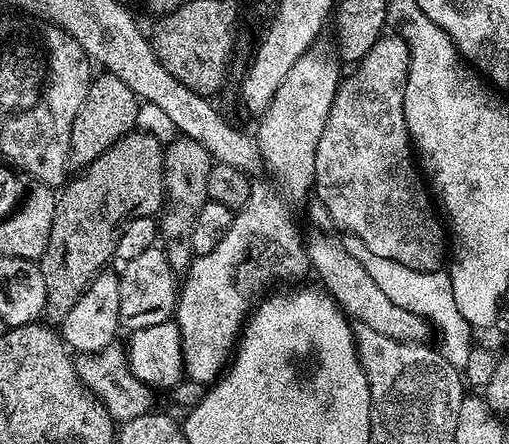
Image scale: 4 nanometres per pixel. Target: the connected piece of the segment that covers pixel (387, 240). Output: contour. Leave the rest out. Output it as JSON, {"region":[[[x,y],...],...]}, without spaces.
{"region":[[[389,33],[378,39],[377,44],[356,64],[354,71],[357,72],[338,86],[325,128],[319,137],[319,147],[315,149],[315,196],[322,203],[318,204],[331,223],[333,219],[335,226],[349,231],[345,233],[352,238],[363,241],[363,245],[367,245],[367,249],[371,249],[375,257],[399,261],[399,265],[407,265],[407,269],[440,271],[447,259],[447,231],[411,154],[409,130],[403,113],[403,93],[408,68],[409,46],[400,35]]]}

